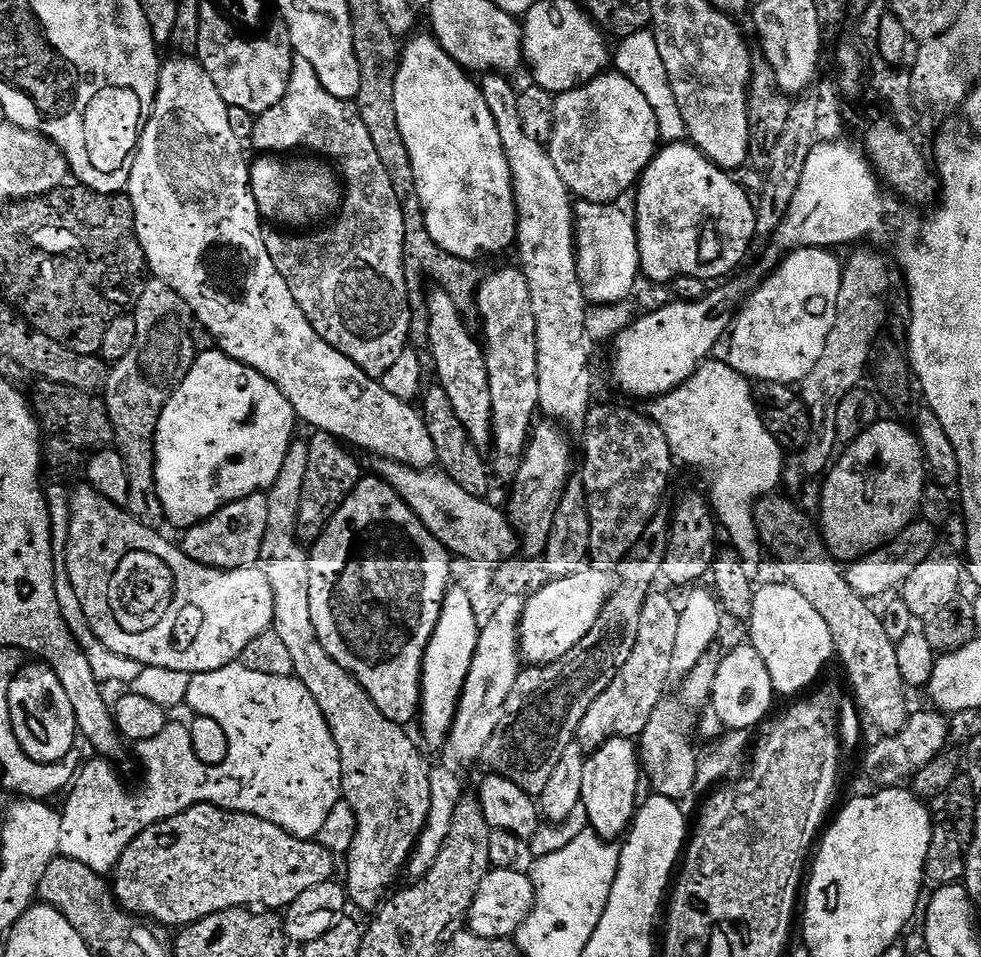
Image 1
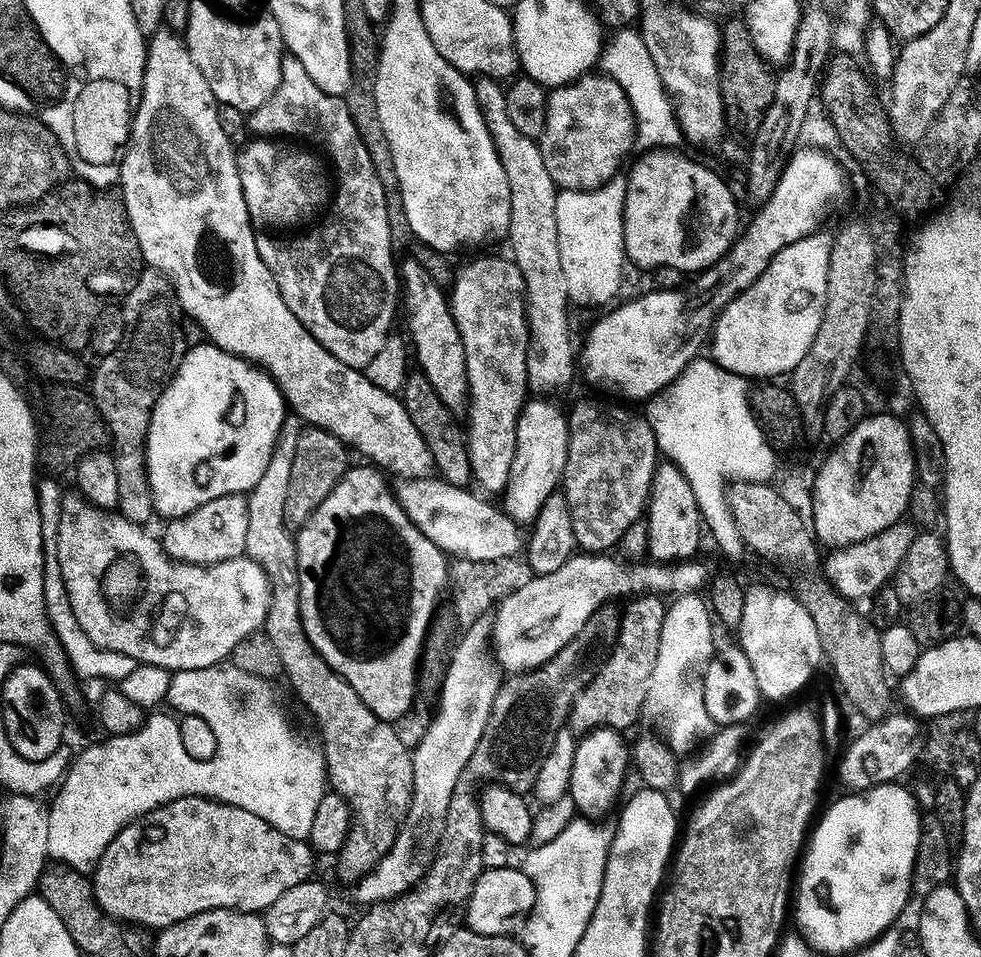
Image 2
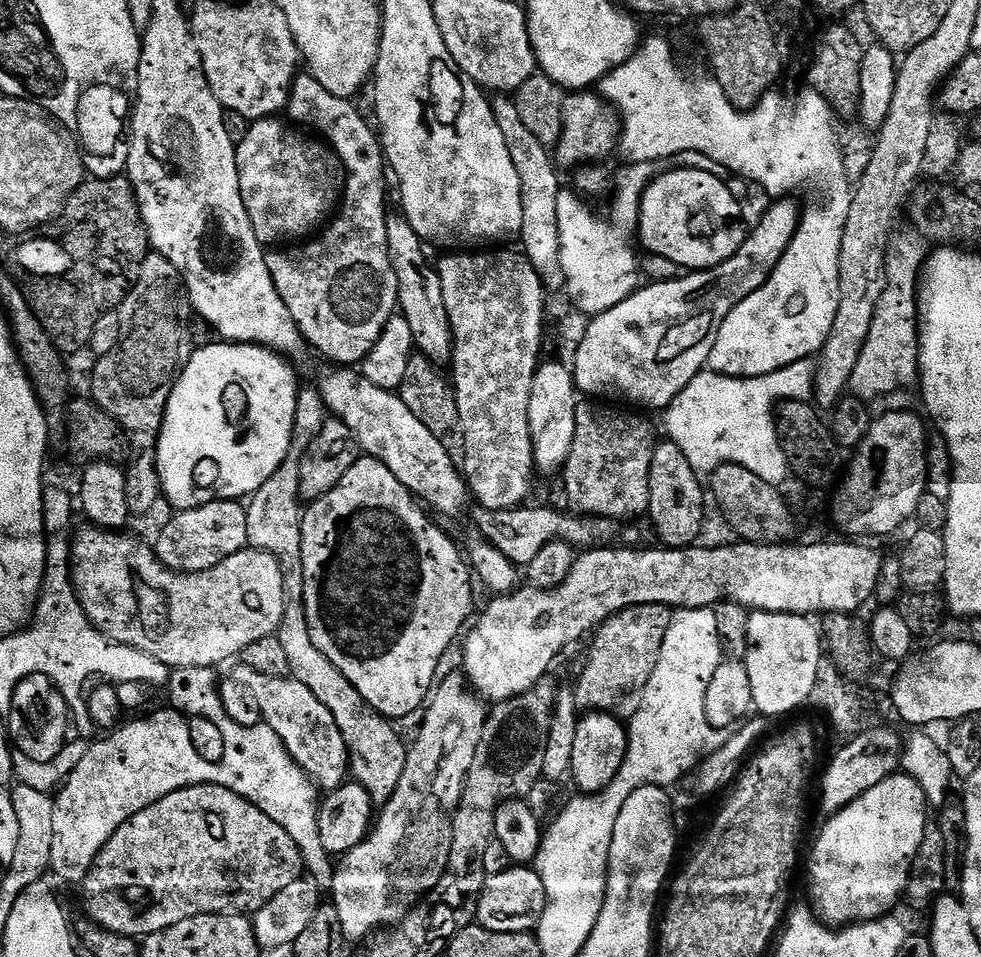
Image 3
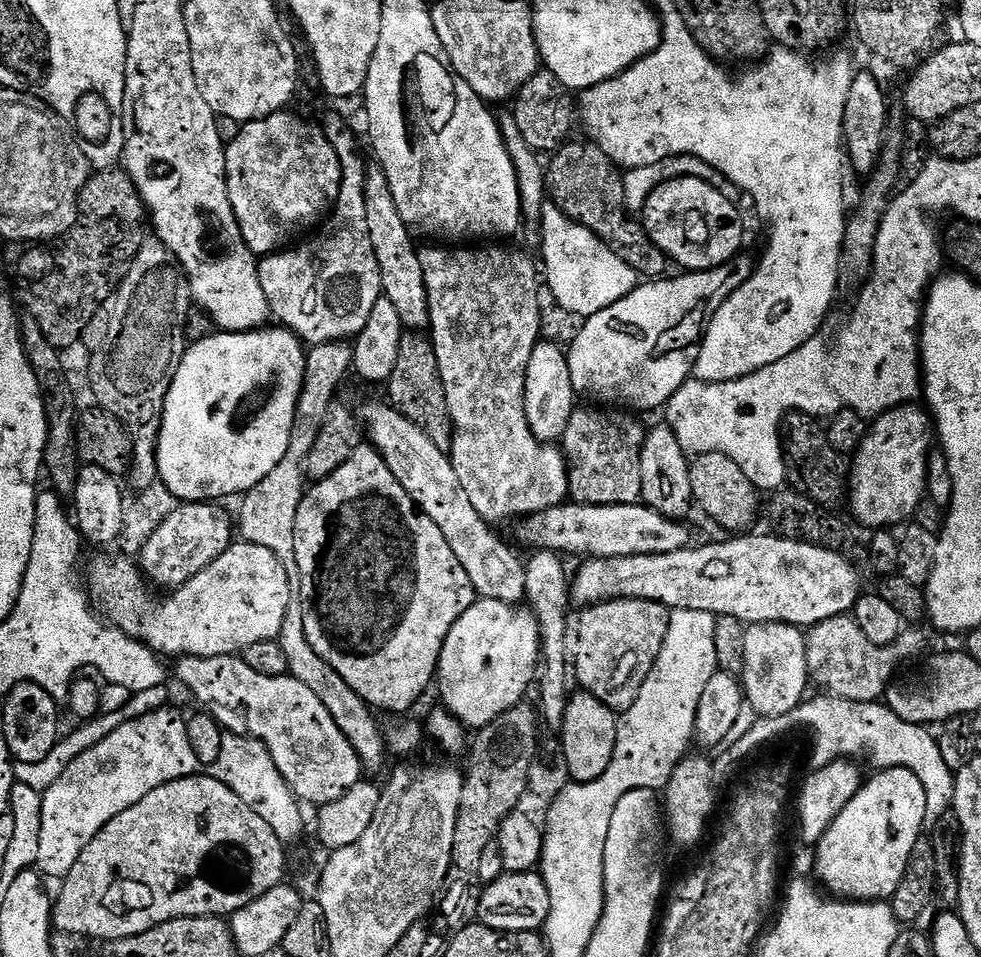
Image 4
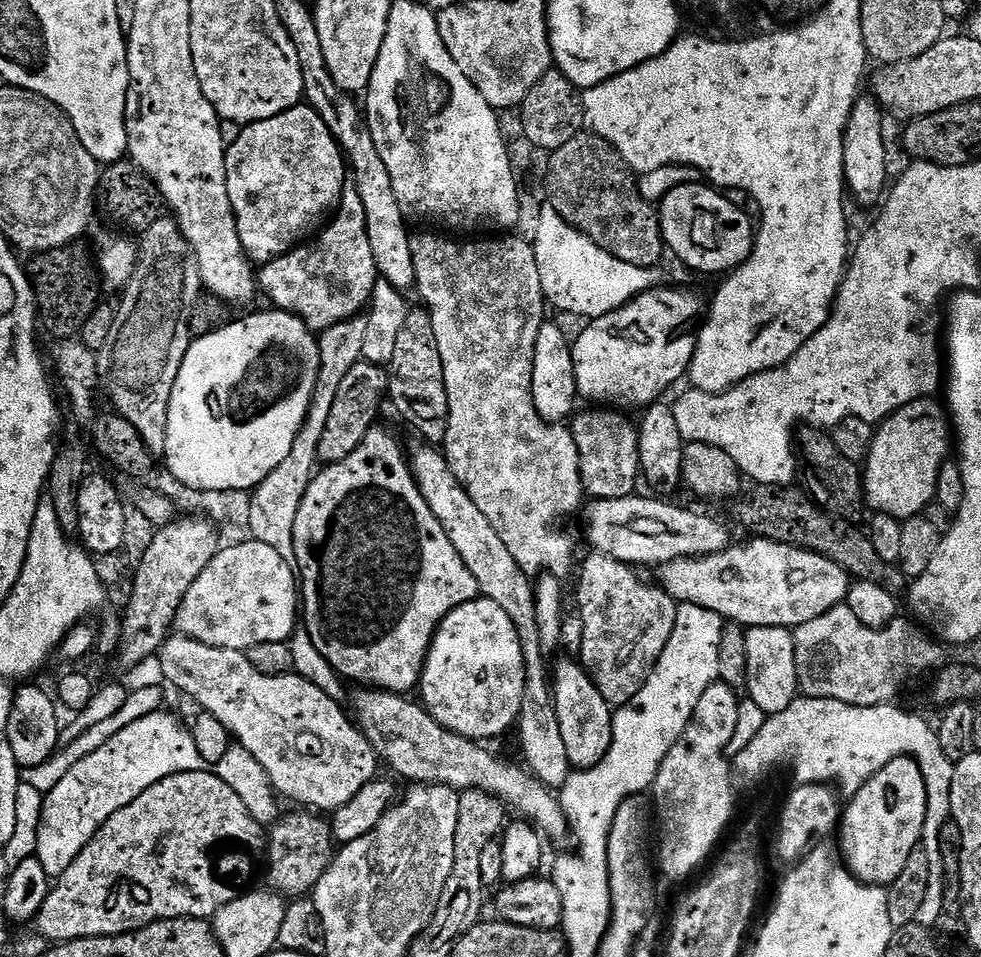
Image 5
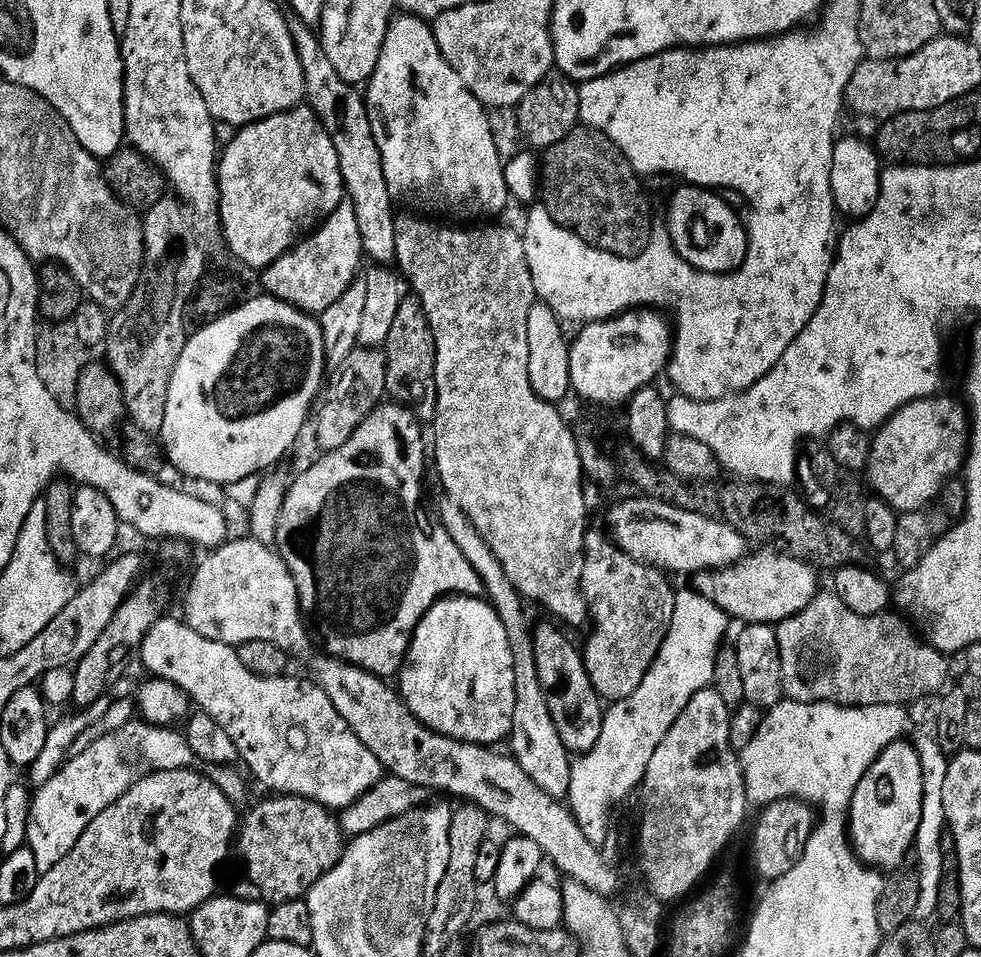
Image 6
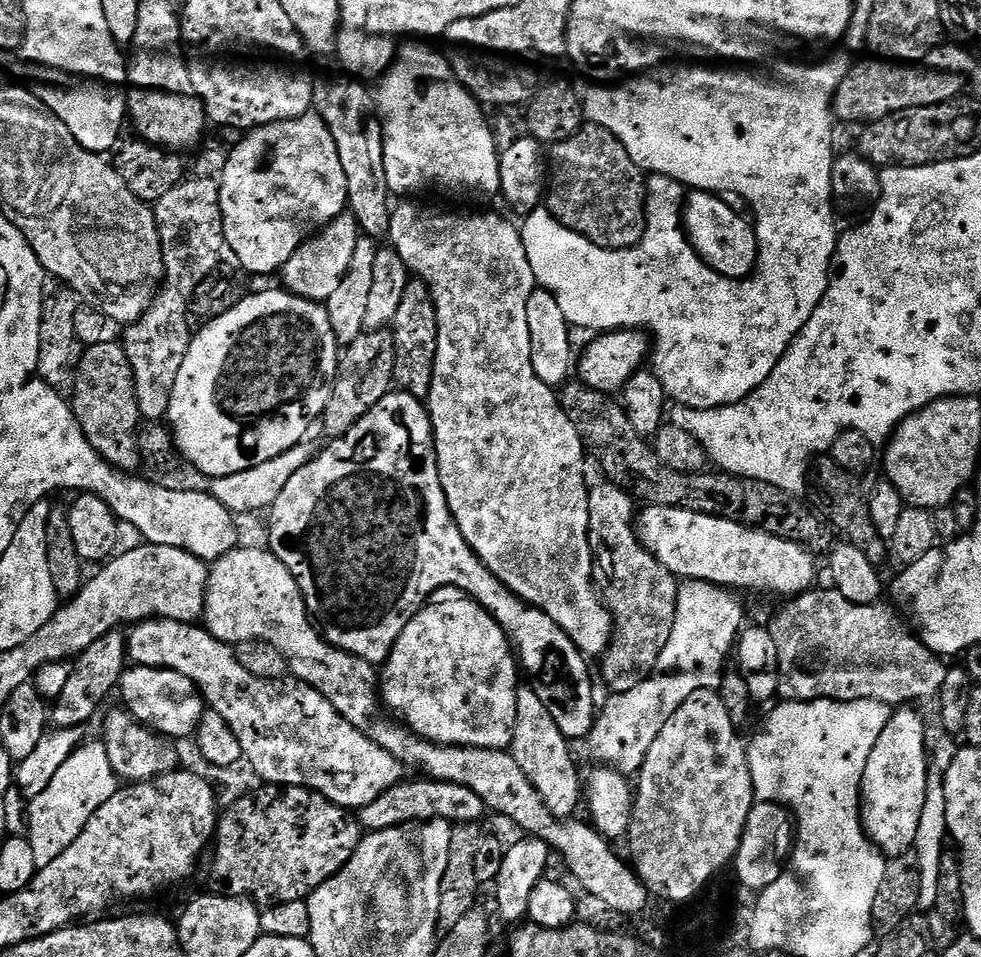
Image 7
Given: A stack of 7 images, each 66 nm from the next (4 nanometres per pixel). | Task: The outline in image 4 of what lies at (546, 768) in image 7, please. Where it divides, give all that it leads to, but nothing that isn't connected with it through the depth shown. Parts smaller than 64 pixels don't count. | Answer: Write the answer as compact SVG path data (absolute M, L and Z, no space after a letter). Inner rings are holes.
M388 402L366 405L362 424L372 447L384 455L384 461L417 508L431 518L446 542L450 542L450 550L462 562L462 570L466 570L477 597L519 605L526 597L525 561L519 560L515 550L492 529L495 527L474 510L466 490L462 490L462 482L458 482L458 474L454 474L451 455L440 450L415 421L404 417Z

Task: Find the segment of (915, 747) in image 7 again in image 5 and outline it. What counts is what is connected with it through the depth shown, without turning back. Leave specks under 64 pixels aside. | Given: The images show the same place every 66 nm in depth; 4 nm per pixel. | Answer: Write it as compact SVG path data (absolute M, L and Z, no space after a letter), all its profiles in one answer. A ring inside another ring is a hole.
M899 756L888 764L877 767L865 779L864 785L851 797L852 805L847 805L842 816L842 832L844 828L844 848L842 859L849 872L863 884L873 886L890 886L906 870L906 862L910 862L910 854L917 851L926 822L928 795L924 785L924 775L915 760L909 756Z

